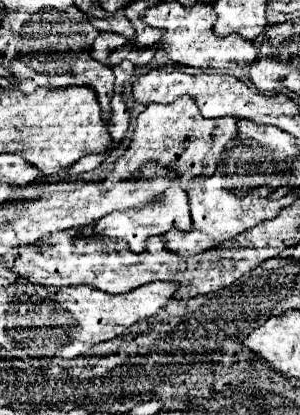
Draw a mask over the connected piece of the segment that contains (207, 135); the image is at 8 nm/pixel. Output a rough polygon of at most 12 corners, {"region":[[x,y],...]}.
{"region":[[189,97],[137,115],[113,181],[145,163],[211,177],[239,119],[201,119]]}

